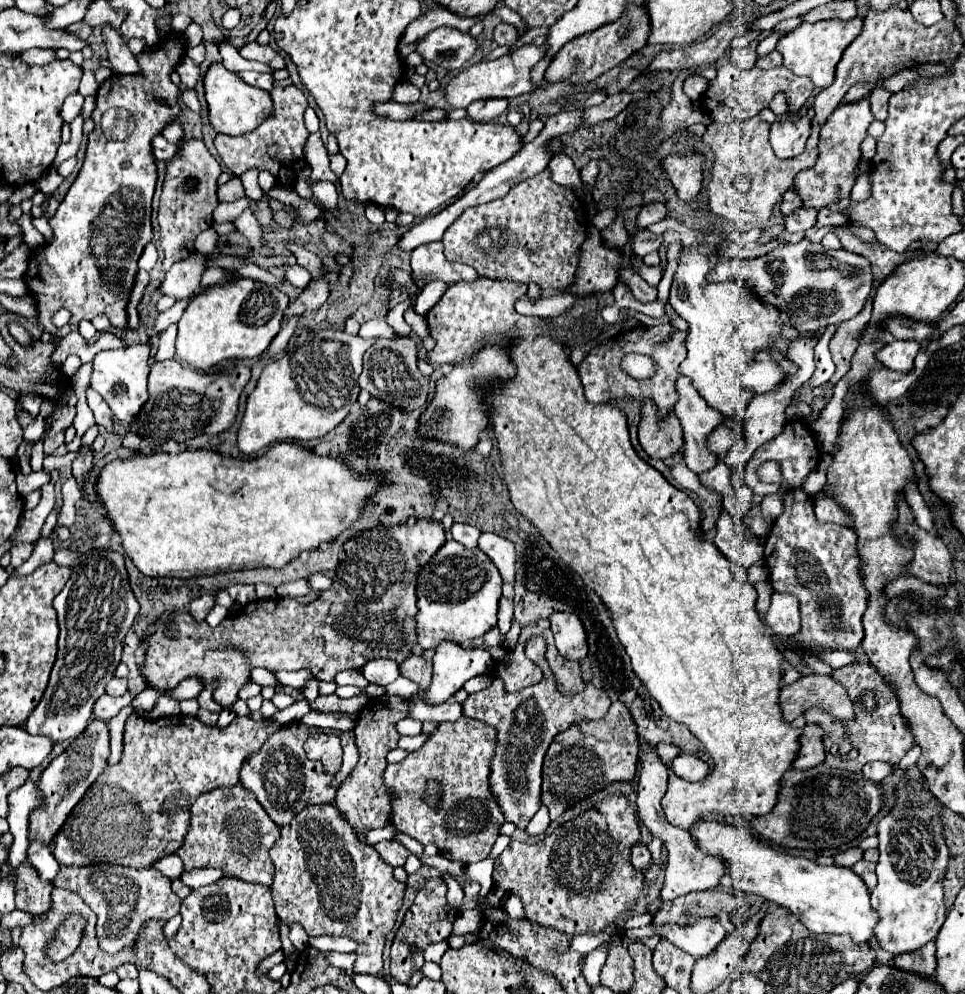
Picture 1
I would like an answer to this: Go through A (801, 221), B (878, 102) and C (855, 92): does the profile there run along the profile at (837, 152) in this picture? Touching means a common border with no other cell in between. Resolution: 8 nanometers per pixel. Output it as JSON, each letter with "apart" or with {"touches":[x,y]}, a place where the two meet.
{"A":{"touches":[809,208]},"B":{"touches":[870,107]},"C":{"touches":[854,101]}}

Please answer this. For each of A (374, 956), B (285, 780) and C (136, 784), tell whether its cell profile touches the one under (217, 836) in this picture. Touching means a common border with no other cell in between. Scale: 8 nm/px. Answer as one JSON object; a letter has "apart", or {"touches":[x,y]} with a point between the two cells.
{"A":{"touches":[270,857]},"B":{"touches":[260,804]},"C":{"touches":[192,805]}}

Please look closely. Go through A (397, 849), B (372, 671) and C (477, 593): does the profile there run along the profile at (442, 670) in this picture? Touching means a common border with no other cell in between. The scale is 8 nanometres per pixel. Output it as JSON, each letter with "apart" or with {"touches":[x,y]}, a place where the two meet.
{"A":"apart","B":"apart","C":{"touches":[452,640]}}

